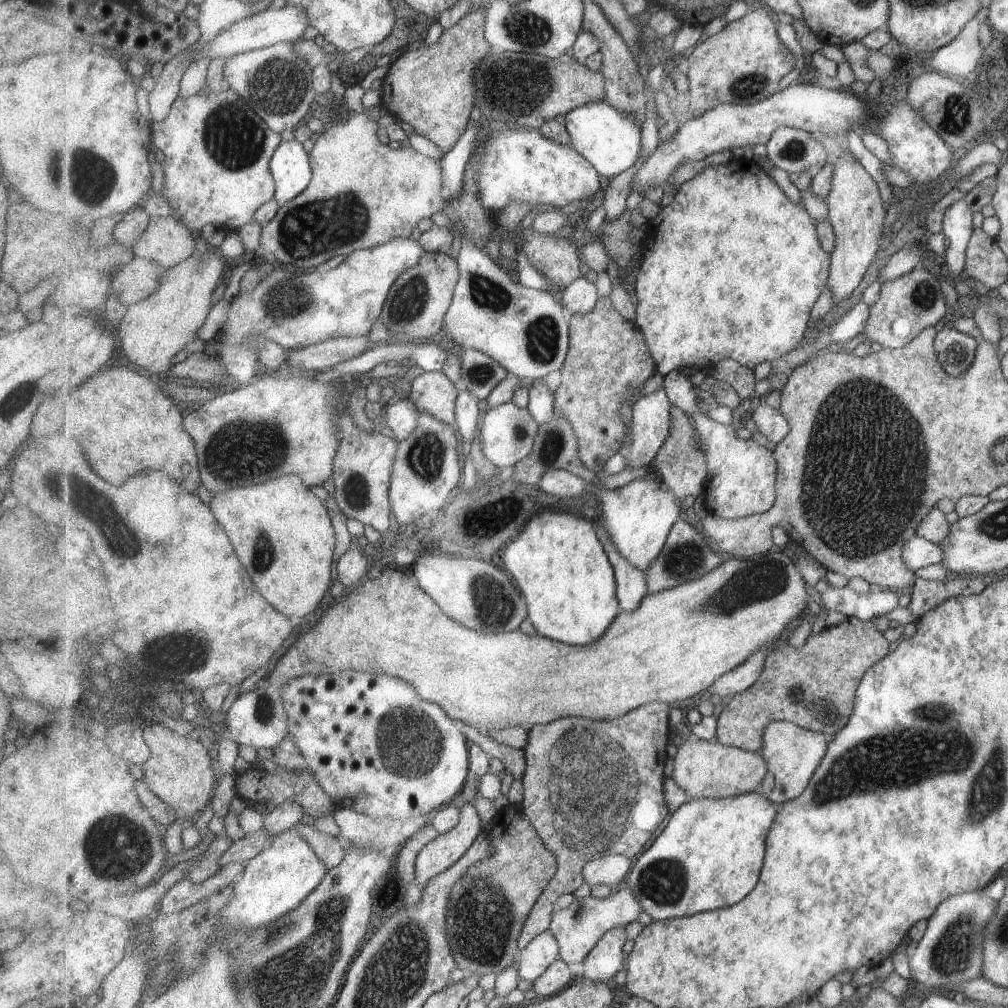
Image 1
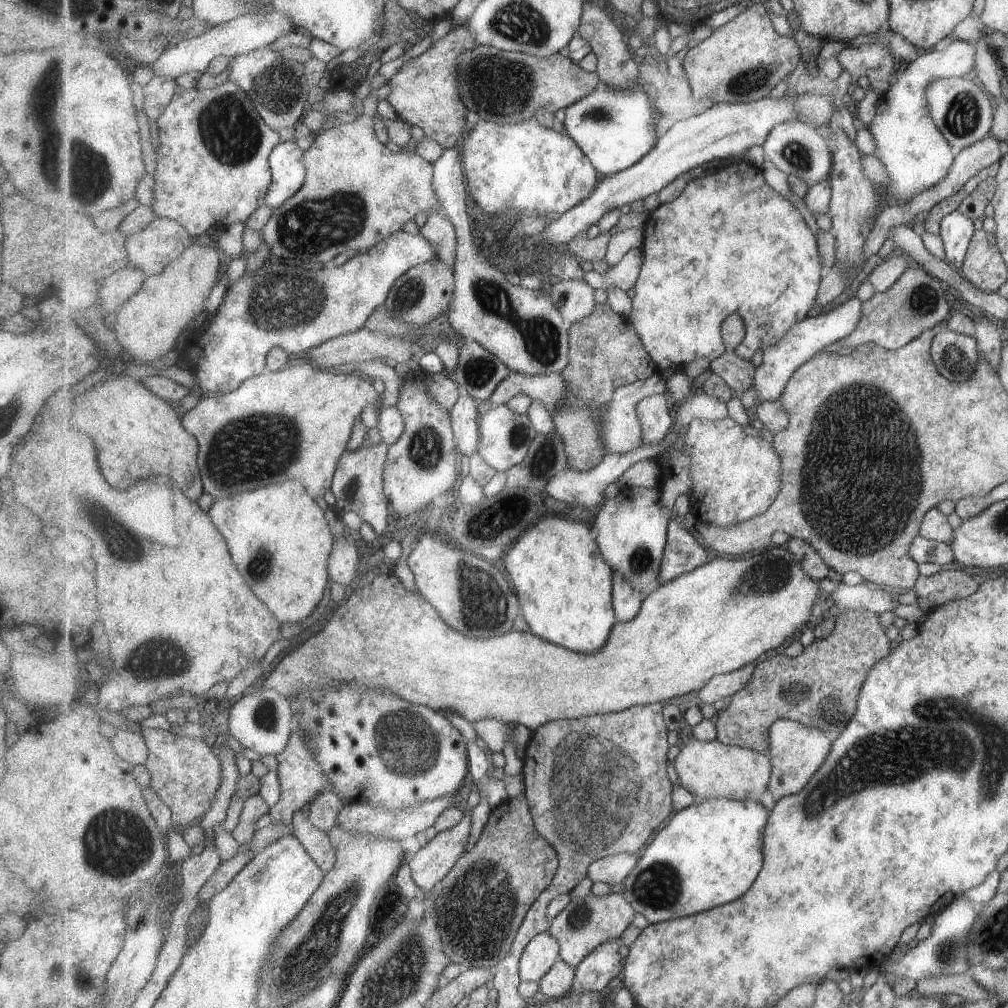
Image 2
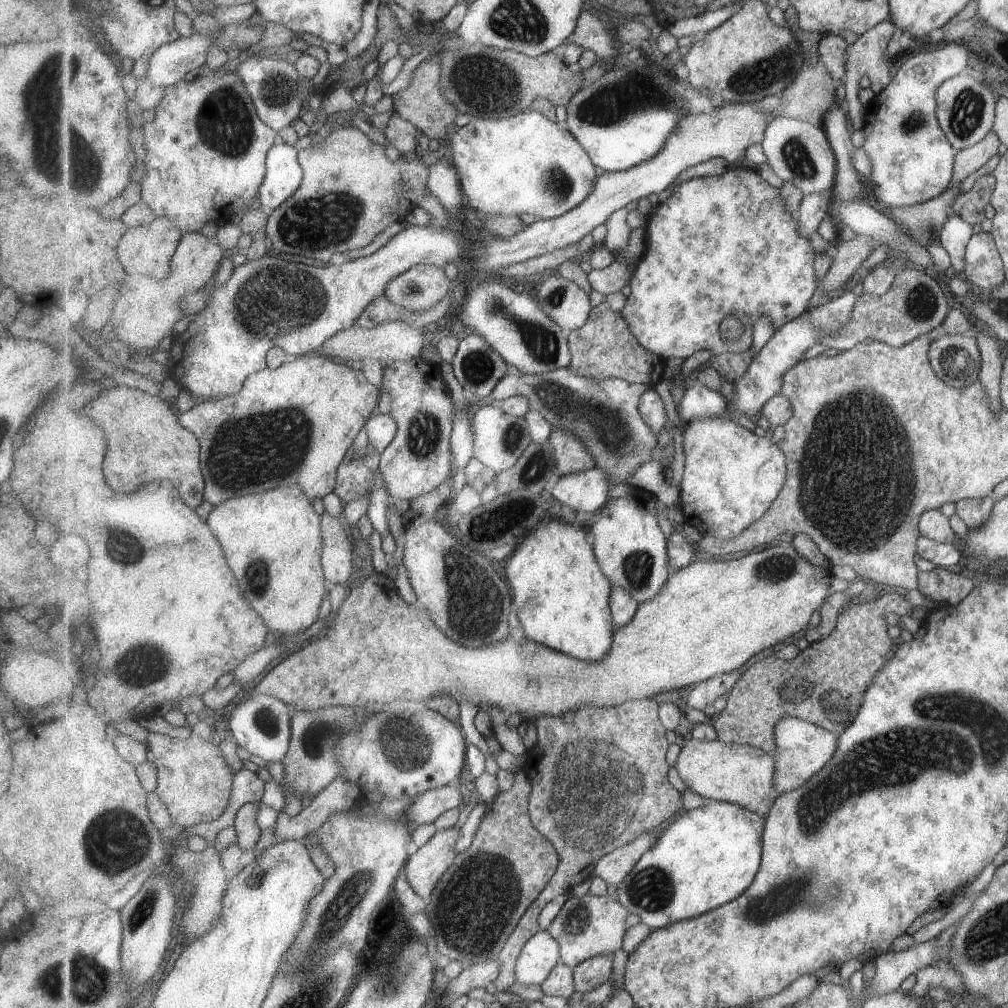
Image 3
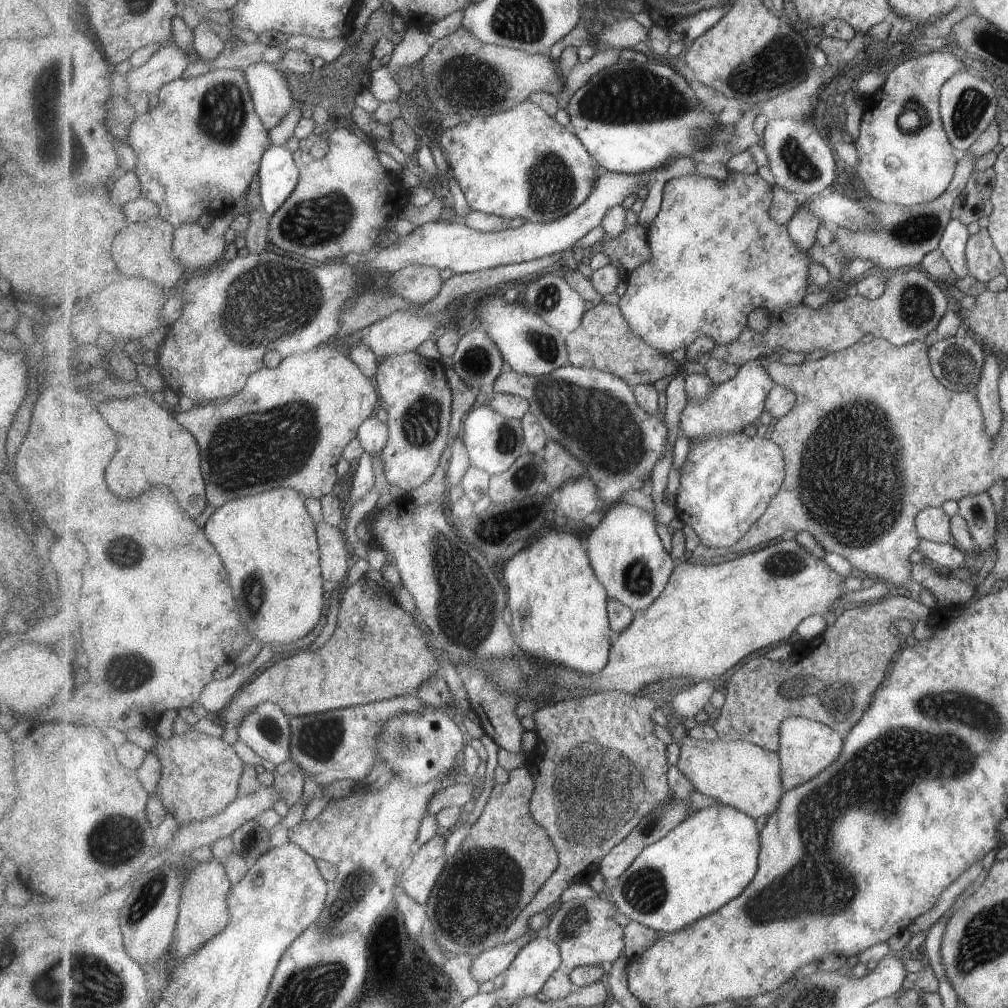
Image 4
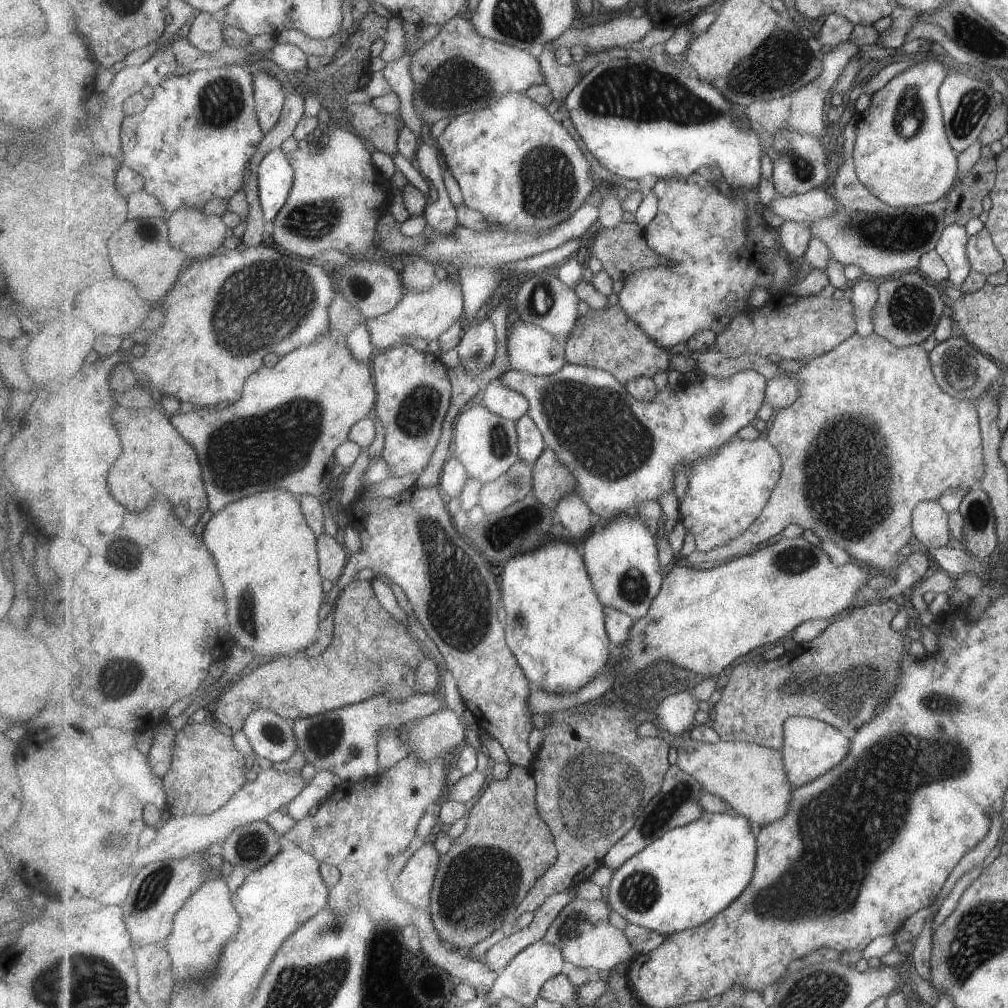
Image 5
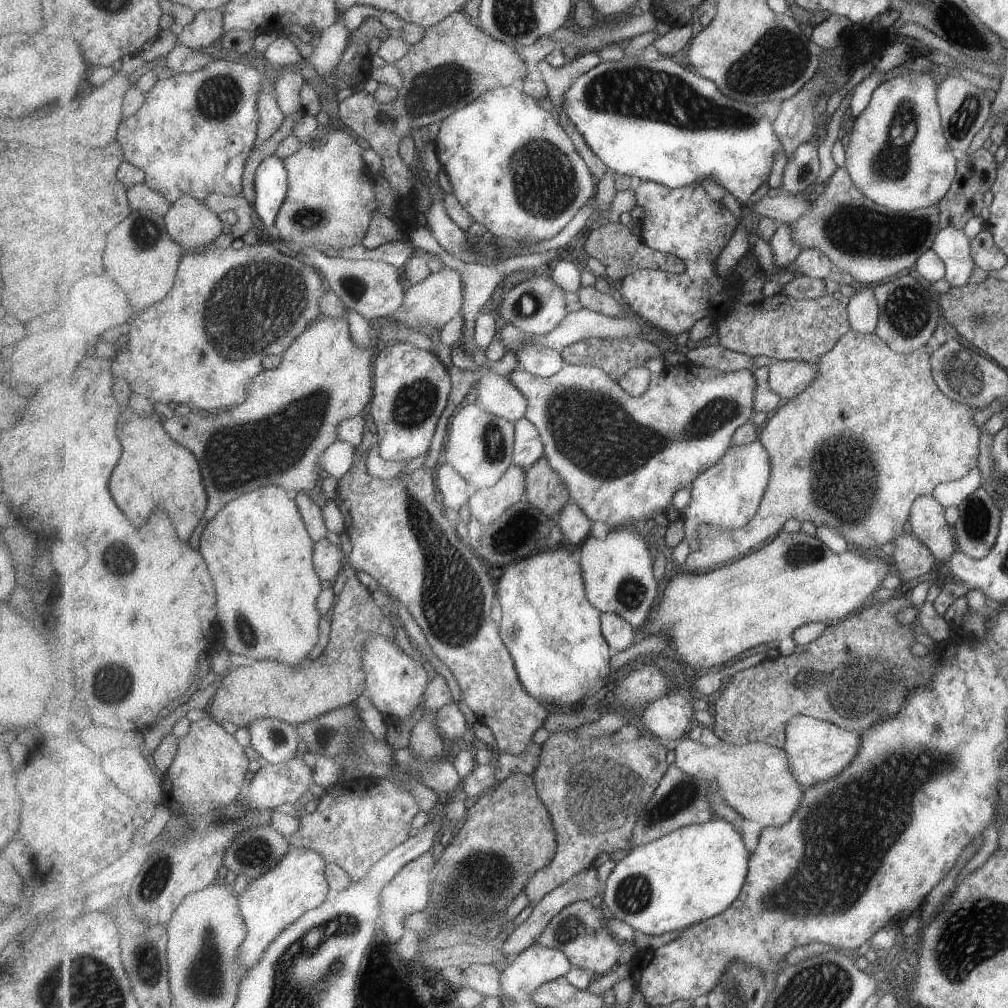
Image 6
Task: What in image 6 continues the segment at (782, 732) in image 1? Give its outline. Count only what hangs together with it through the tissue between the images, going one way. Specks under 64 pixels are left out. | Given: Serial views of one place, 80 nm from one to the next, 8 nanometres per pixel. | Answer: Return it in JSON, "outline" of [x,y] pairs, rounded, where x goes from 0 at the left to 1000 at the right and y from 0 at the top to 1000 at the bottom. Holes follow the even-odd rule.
{"outline":[[[791,709],[780,720],[780,739],[783,760],[798,782],[812,779],[829,771],[846,756],[853,746],[855,728],[840,726],[837,722],[809,711]]]}

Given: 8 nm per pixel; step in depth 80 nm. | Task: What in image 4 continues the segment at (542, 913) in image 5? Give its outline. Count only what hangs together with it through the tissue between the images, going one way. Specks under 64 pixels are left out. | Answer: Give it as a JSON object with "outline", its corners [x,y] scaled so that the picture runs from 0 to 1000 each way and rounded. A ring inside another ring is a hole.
{"outline":[[[528,923],[525,928],[518,929],[504,938],[497,935],[490,941],[476,946],[469,953],[469,960],[467,960],[469,970],[473,970],[476,975],[495,971],[507,958],[509,951],[517,944],[517,941],[531,930],[535,929],[535,927],[539,926],[538,923]]]}

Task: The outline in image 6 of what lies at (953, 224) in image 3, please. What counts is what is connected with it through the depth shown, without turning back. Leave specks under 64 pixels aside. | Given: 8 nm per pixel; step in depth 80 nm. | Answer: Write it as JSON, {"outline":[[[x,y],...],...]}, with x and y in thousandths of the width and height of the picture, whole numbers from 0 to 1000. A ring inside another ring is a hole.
{"outline":[[[938,225],[932,228],[926,239],[925,247],[937,260],[938,278],[943,285],[952,285],[959,281],[965,270],[961,238],[954,227]]]}

